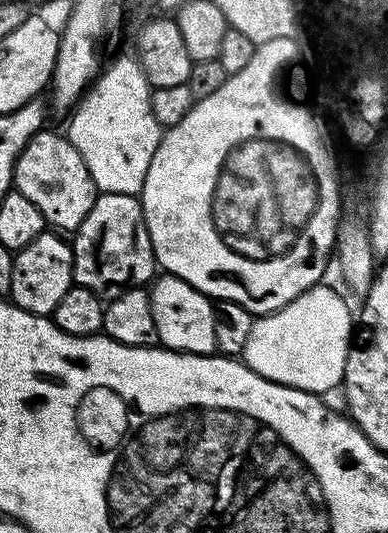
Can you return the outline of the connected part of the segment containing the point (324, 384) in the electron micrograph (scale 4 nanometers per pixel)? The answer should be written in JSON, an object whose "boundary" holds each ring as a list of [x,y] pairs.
{"boundary":[[[326,285],[313,286],[293,298],[287,306],[281,306],[272,314],[263,314],[253,323],[244,351],[244,361],[251,370],[267,378],[269,382],[278,382],[282,386],[306,390],[309,394],[319,396],[325,395],[325,390],[330,390],[333,386],[341,387],[346,355],[352,349],[350,307],[346,298],[342,299],[332,287]]]}

